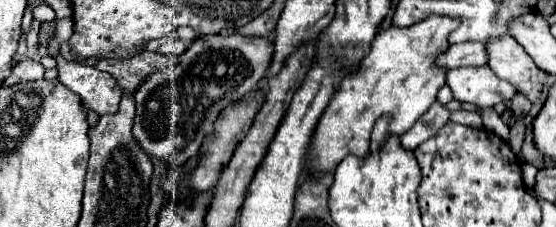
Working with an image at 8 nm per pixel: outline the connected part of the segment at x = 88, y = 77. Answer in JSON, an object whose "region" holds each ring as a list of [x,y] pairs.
{"region":[[[55,55],[55,61],[59,81],[67,89],[77,93],[89,109],[93,109],[99,115],[115,113],[119,109],[123,91],[113,75],[101,73],[99,69],[77,61],[69,61],[63,55]]]}

